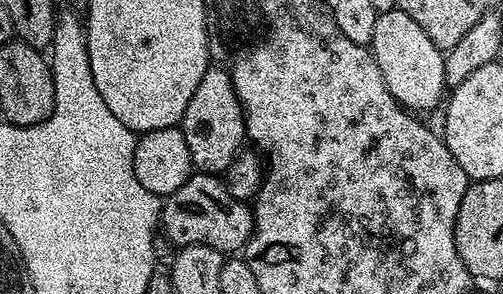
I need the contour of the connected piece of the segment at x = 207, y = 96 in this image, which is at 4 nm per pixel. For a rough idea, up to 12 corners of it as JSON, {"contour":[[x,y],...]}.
{"contour":[[208,68],[180,129],[191,167],[225,175],[246,138],[225,69]]}

